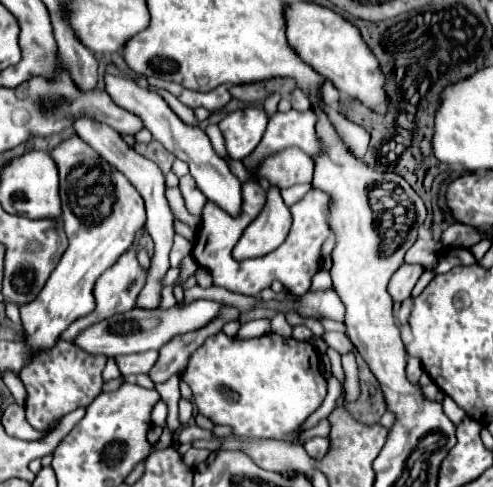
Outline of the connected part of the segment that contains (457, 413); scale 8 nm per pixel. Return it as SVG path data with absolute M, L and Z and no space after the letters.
M445 396L441 404L443 404L443 410L445 410L445 414L447 414L447 416L453 420L453 424L460 424L464 418L464 415L466 415L465 411L459 408L459 406L457 406L457 404L455 404L455 402L449 398L449 396Z

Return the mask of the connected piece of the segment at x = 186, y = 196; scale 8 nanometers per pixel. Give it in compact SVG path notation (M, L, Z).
M190 174L179 179L181 190L183 190L183 200L185 200L186 208L194 216L201 215L203 204L207 202L207 198L203 196L203 192L199 190L199 186L195 184L195 180Z

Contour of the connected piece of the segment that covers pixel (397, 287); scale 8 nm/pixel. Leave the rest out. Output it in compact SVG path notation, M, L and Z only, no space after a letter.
M403 264L391 278L389 282L389 294L393 296L395 302L403 302L407 296L411 296L411 290L415 282L419 280L423 272L423 266L419 264Z

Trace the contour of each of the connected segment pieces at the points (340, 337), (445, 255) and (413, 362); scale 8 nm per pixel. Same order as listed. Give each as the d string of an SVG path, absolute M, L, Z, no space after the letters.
M325 332L323 334L323 340L331 346L331 348L335 348L337 352L351 352L351 348L353 348L353 344L349 342L349 338L343 334L343 332Z
M445 248L439 254L439 264L435 268L435 274L449 272L455 266L467 266L473 262L475 262L475 258L473 258L469 248Z
M409 358L407 360L407 378L411 384L417 384L419 376L423 374L423 368L421 368L421 362L417 358Z

